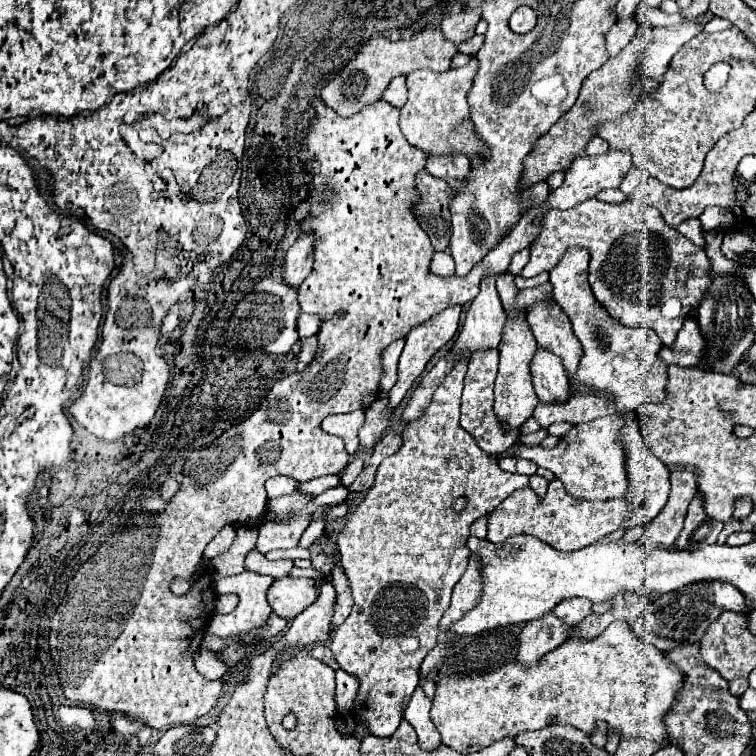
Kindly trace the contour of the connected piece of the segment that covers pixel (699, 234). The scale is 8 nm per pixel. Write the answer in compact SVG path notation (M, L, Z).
M698 218L688 219L682 222L676 229L696 245L700 247L705 245L703 237L705 231Z

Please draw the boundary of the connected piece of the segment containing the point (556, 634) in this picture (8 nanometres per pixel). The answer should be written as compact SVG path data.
M553 613L545 617L529 621L521 631L521 647L519 647L519 661L525 665L533 665L545 653L559 647L569 633L573 631L571 625L565 625Z

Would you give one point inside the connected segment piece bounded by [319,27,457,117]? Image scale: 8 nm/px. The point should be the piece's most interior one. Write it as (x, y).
(362, 81)

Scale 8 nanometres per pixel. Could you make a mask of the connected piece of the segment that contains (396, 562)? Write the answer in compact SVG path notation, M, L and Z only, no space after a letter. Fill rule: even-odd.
M461 353L461 357L457 359L457 365L447 373L445 381L435 389L433 393L433 401L429 403L429 409L425 409L423 417L419 417L417 421L411 421L407 423L405 431L403 431L403 447L391 455L391 457L385 457L383 463L379 465L377 469L377 477L375 477L375 483L373 487L367 491L365 499L359 503L359 507L349 515L347 523L343 525L341 533L337 535L337 545L339 545L339 555L341 555L341 563L343 563L343 569L349 577L349 583L351 583L351 589L353 589L353 599L355 599L355 605L353 605L353 611L351 615L347 617L347 621L343 625L339 625L335 629L335 637L331 641L331 651L333 651L333 657L335 661L339 663L339 669L343 669L345 673L353 675L359 679L359 691L357 691L357 697L353 701L353 717L357 723L365 725L365 731L369 735L375 735L375 737L389 737L391 733L395 733L395 729L399 727L401 723L401 703L405 697L411 697L411 693L415 691L417 683L419 683L419 667L421 667L421 661L425 659L425 655L435 647L435 639L439 635L439 621L443 617L443 613L447 611L449 607L449 601L451 601L451 591L455 587L455 583L461 579L461 575L465 573L467 569L467 563L469 563L469 555L471 551L465 547L467 543L467 533L469 533L469 525L479 519L479 517L485 517L487 513L491 513L503 499L507 499L513 491L517 489L523 489L523 487L529 487L529 477L527 475L509 475L505 471L501 471L497 467L497 459L483 453L479 449L479 445L475 443L475 439L459 427L459 405L461 405L461 391L463 391L463 377L467 373L467 363L469 363L469 357L465 357L465 353ZM459 497L465 497L467 503L463 507L463 511L455 511L453 509L453 501L459 499Z

